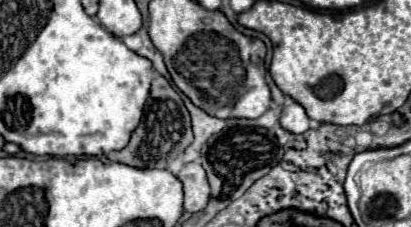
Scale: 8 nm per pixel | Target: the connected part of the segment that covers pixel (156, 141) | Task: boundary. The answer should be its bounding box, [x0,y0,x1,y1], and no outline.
[110,76,192,168]

